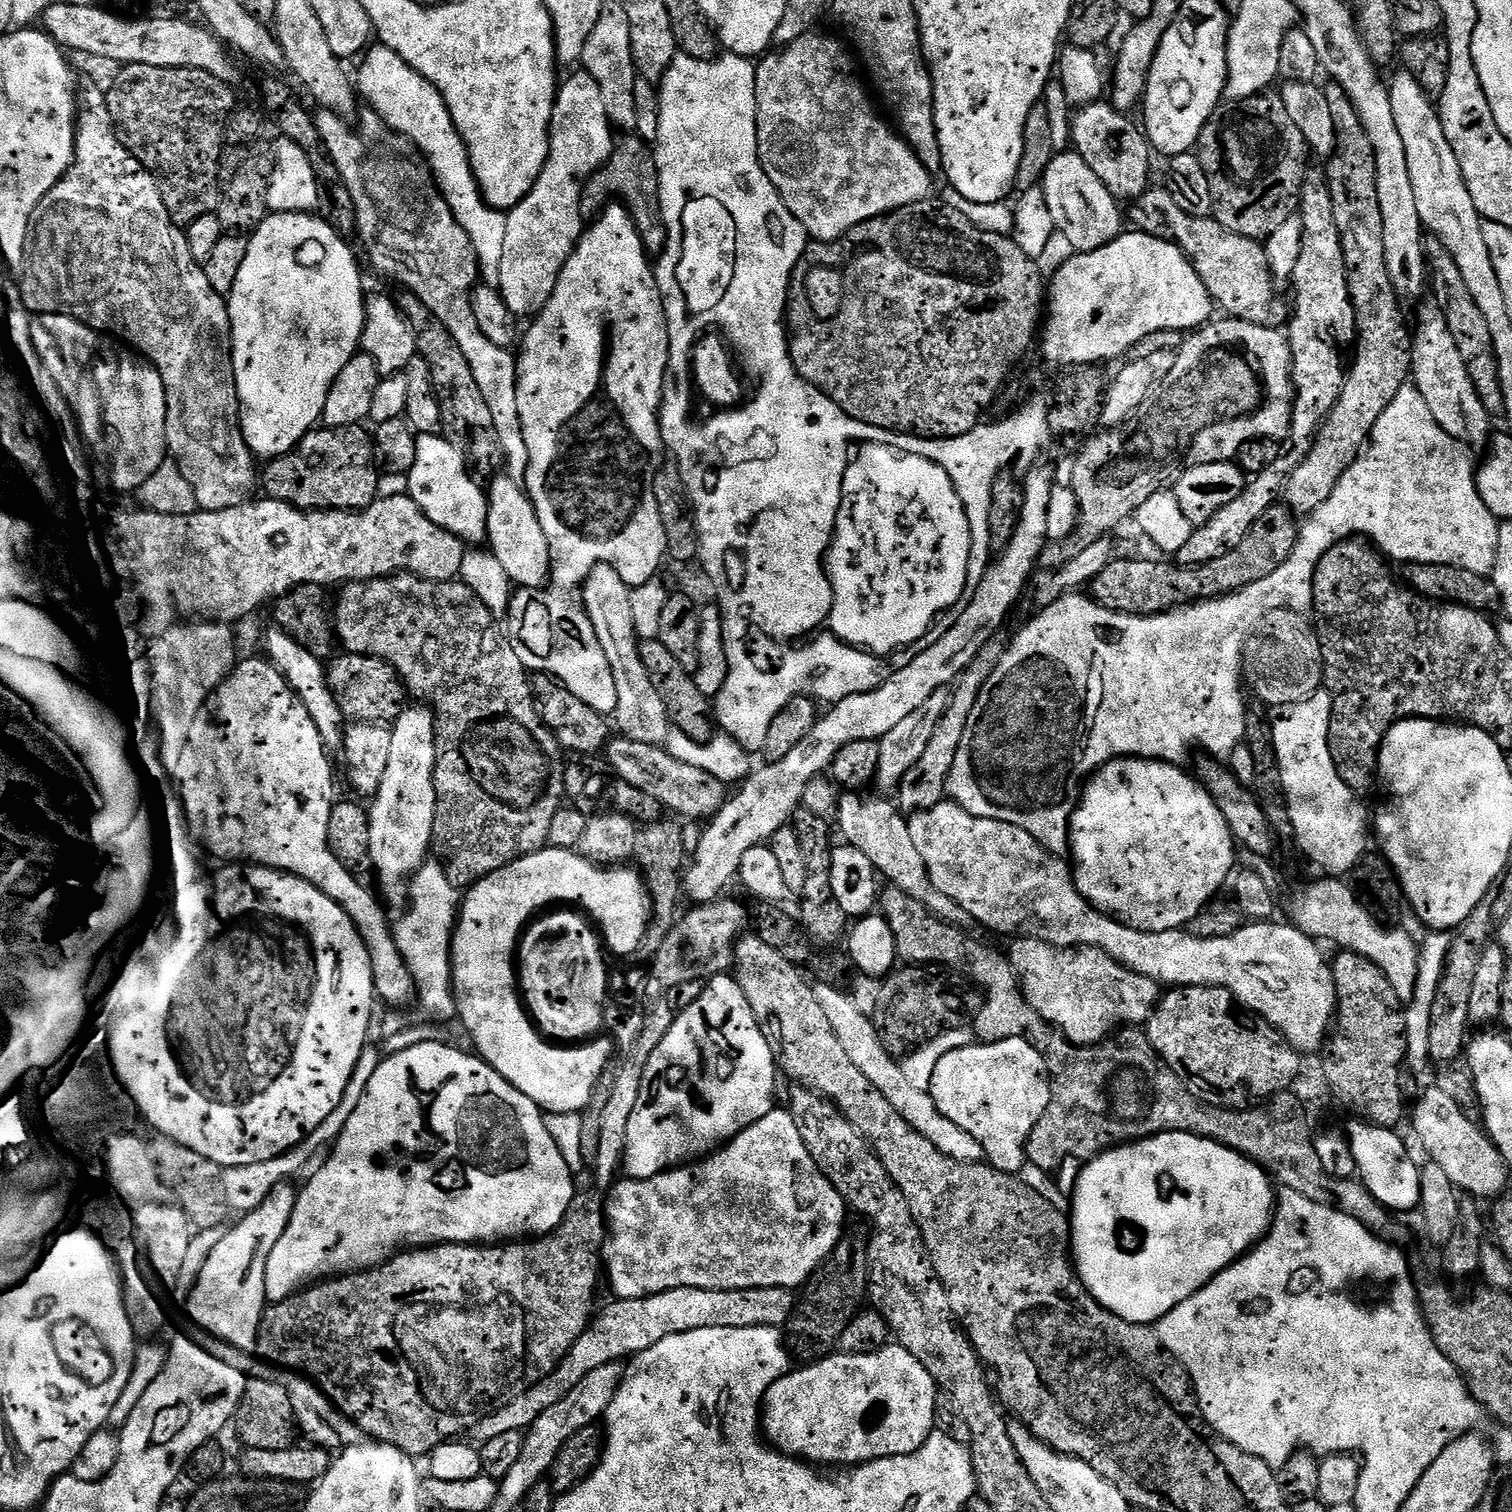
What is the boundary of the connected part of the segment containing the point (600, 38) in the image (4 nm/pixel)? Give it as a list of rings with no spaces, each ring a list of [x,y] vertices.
[[[610,2],[600,15],[598,26],[594,26],[594,34],[590,34],[582,57],[583,71],[589,72],[600,81],[608,98],[608,112],[619,127],[621,124],[622,127],[628,128],[624,130],[635,129],[632,127],[636,124],[638,69],[632,42],[633,33],[630,14],[626,14],[623,3]]]

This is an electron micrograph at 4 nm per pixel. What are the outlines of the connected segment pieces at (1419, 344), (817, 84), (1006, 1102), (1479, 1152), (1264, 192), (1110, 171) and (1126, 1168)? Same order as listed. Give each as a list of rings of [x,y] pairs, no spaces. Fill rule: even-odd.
[[[1426,302],[1416,312],[1416,328],[1411,333],[1412,338],[1412,370],[1411,379],[1414,386],[1426,398],[1426,406],[1430,408],[1430,414],[1434,414],[1434,422],[1450,434],[1450,438],[1461,440],[1469,449],[1483,449],[1490,439],[1488,432],[1488,420],[1490,413],[1486,406],[1482,406],[1482,398],[1478,398],[1478,390],[1474,390],[1474,382],[1470,378],[1470,370],[1466,370],[1466,362],[1462,362],[1462,354],[1450,335],[1450,326],[1446,326],[1446,314],[1433,302]]]
[[[816,35],[798,38],[783,50],[776,50],[780,52],[765,55],[756,64],[759,154],[787,209],[802,222],[809,237],[821,243],[835,243],[854,226],[872,217],[929,199],[933,195],[934,176],[899,131],[876,113],[848,57],[849,49],[844,49],[832,36]]]
[[[1006,1038],[993,1044],[973,1042],[967,1048],[953,1048],[945,1053],[930,1075],[930,1091],[938,1110],[942,1110],[950,1122],[962,1126],[966,1134],[974,1134],[974,1138],[982,1142],[987,1163],[992,1167],[1000,1172],[1019,1173],[1026,1163],[1030,1134],[1052,1100],[1052,1081],[1044,1053],[1024,1038]]]
[[[1428,1086],[1424,1097],[1417,1102],[1416,1109],[1413,1112],[1411,1109],[1410,1120],[1411,1116],[1412,1128],[1421,1146],[1428,1151],[1427,1159],[1442,1166],[1443,1172],[1450,1177],[1450,1182],[1454,1182],[1457,1190],[1481,1201],[1491,1201],[1505,1195],[1509,1165],[1504,1163],[1502,1154],[1493,1146],[1488,1133],[1460,1109],[1458,1102],[1442,1094],[1442,1090]]]
[[[1265,90],[1250,98],[1221,103],[1200,132],[1194,152],[1199,156],[1202,170],[1206,170],[1206,179],[1210,182],[1212,216],[1223,228],[1264,242],[1274,234],[1274,230],[1278,230],[1278,226],[1282,226],[1282,222],[1293,219],[1304,176],[1310,167],[1310,149],[1306,138],[1302,138],[1302,130],[1298,130],[1294,118],[1290,118],[1279,91]]]
[[[1097,102],[1077,107],[1070,120],[1071,147],[1084,159],[1086,166],[1102,178],[1110,194],[1120,202],[1131,202],[1148,191],[1148,175],[1152,172],[1151,160],[1154,157],[1148,137],[1128,119],[1125,113],[1117,112],[1111,103]]]
[[[1163,1132],[1146,1140],[1112,1148],[1081,1167],[1076,1195],[1070,1200],[1072,1250],[1076,1271],[1080,1273],[1080,1281],[1088,1287],[1088,1293],[1106,1310],[1118,1314],[1118,1318],[1123,1320],[1152,1326],[1170,1310],[1174,1310],[1174,1306],[1186,1302],[1186,1298],[1206,1287],[1223,1268],[1230,1267],[1235,1260],[1251,1252],[1264,1239],[1273,1215],[1274,1184],[1264,1169],[1259,1168],[1252,1160],[1247,1160],[1245,1156],[1240,1156],[1234,1150],[1212,1140],[1204,1140],[1200,1136],[1191,1136],[1185,1132]]]

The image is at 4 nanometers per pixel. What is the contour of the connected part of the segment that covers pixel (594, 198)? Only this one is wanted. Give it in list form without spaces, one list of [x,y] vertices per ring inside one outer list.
[[[636,134],[625,135],[628,137],[617,143],[611,159],[604,164],[604,167],[597,168],[596,173],[589,178],[588,183],[584,185],[584,198],[589,205],[592,203],[600,204],[599,206],[607,206],[613,203],[614,198],[622,198],[640,227],[645,248],[649,253],[656,254],[663,250],[664,243],[668,240],[667,234],[664,233],[665,221],[658,211],[660,171],[653,145],[649,141],[647,144],[640,136],[632,135]]]

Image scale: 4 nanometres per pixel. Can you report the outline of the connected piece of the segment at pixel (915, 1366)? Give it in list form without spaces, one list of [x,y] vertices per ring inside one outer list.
[[[889,1346],[880,1349],[879,1352],[871,1352],[870,1354],[839,1354],[840,1356],[828,1356],[809,1363],[807,1366],[800,1366],[795,1370],[789,1371],[778,1382],[774,1384],[771,1391],[766,1397],[766,1405],[764,1408],[764,1428],[768,1437],[772,1438],[771,1443],[775,1445],[779,1451],[785,1452],[787,1456],[795,1456],[813,1466],[825,1466],[824,1464],[840,1464],[836,1466],[859,1466],[868,1464],[871,1460],[881,1460],[882,1458],[890,1458],[891,1456],[905,1456],[906,1454],[914,1454],[919,1448],[932,1437],[936,1424],[936,1392],[938,1393],[938,1385],[935,1378],[926,1370],[926,1366],[922,1366],[922,1362],[918,1362],[918,1358],[914,1358],[914,1354],[910,1354],[905,1348],[899,1346]]]

